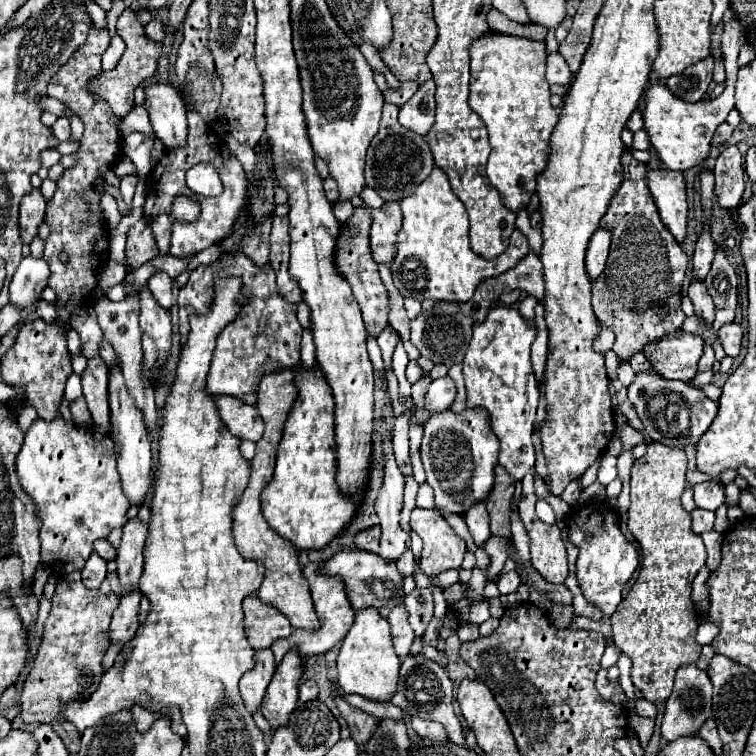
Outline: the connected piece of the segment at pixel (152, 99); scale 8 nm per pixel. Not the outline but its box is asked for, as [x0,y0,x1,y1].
[145,83,187,149]

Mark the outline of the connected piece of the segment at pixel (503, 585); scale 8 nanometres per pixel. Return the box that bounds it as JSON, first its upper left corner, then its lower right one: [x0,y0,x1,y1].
[497,571,521,595]

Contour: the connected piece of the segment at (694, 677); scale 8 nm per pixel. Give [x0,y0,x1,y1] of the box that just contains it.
[661,665,713,743]

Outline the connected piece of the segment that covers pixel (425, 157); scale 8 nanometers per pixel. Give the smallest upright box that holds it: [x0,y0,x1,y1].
[365,103,433,201]

